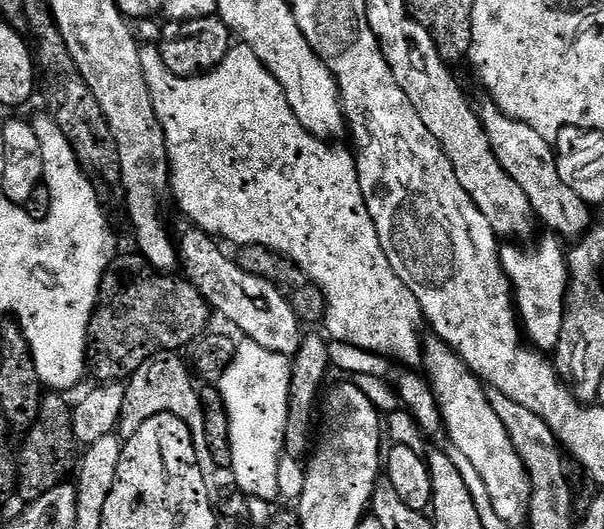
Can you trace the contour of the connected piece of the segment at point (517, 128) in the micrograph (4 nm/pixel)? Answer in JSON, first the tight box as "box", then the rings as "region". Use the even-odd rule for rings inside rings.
{"box":[488,118,588,236],"region":[[[500,118],[499,127],[488,126],[491,151],[498,163],[521,186],[531,203],[532,212],[540,215],[560,236],[571,235],[574,231],[584,230],[583,222],[587,219],[588,204],[563,183],[556,167],[556,152],[549,146],[542,130],[529,126],[518,119]],[[583,227],[583,228],[582,228]],[[563,234],[563,235],[562,235]]]}

